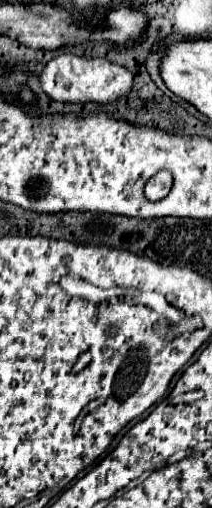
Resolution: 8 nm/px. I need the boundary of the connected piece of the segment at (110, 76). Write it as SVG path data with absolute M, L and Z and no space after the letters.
M64 53L54 57L42 71L40 77L42 89L54 101L70 101L70 103L112 103L122 95L128 95L132 89L132 73L126 71L122 65L116 65L108 59L86 59L72 53Z

